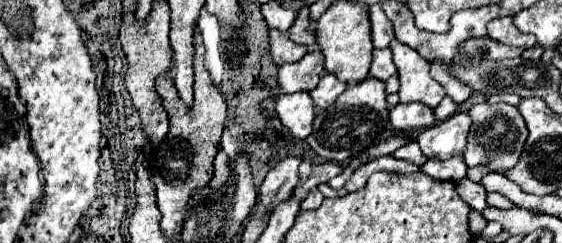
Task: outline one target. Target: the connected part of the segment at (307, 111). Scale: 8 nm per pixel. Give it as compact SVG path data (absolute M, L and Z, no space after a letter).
M295 92L291 96L287 96L287 94L279 96L277 98L277 114L279 114L281 124L285 128L289 128L289 132L295 138L303 140L311 134L315 110L313 110L309 92Z

